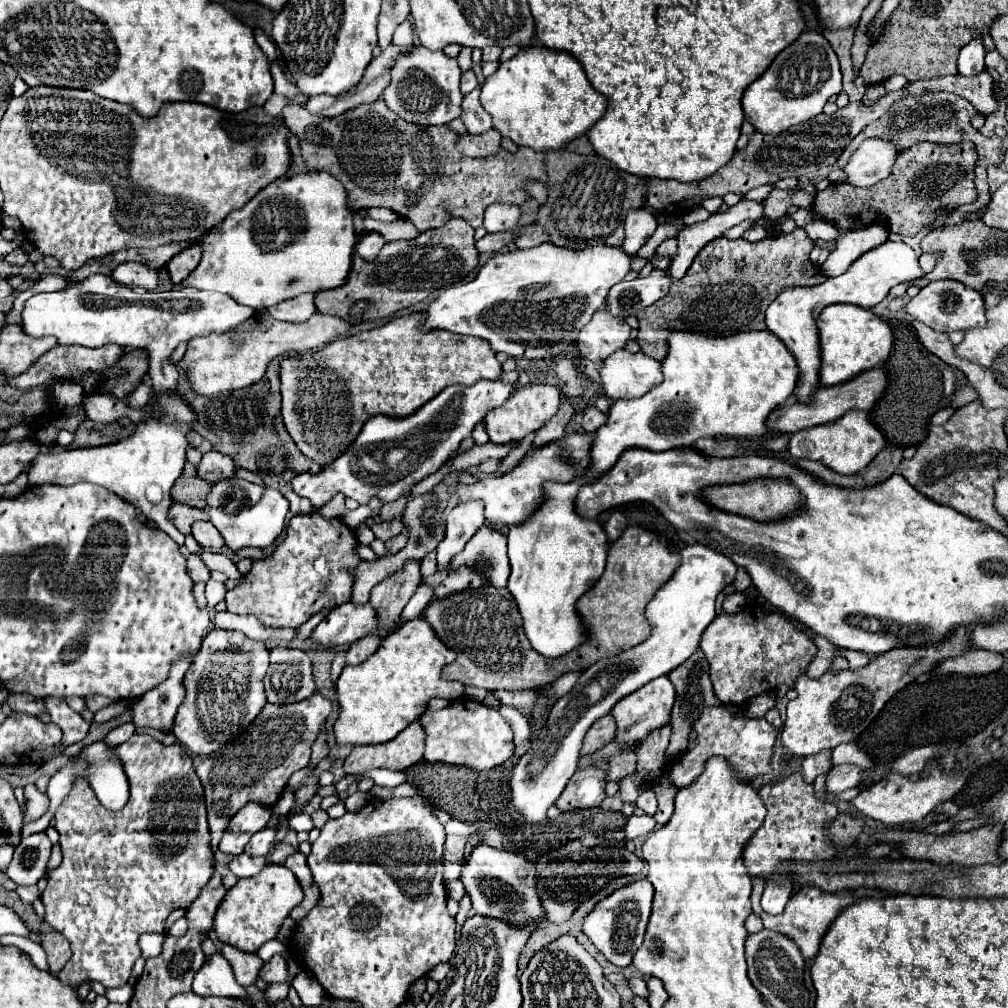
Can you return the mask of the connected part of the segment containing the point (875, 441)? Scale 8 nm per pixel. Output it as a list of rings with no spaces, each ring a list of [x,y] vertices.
[[[849,410],[837,422],[795,432],[791,436],[791,442],[789,442],[789,452],[791,452],[793,458],[819,460],[827,468],[831,468],[839,474],[857,474],[877,456],[877,452],[883,446],[885,446],[885,436],[873,426],[873,422],[869,422],[867,412]]]

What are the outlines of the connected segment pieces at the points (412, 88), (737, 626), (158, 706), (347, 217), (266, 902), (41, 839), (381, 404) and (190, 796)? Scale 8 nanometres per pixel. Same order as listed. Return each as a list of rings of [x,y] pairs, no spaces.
[[[417,46],[411,54],[397,58],[391,74],[393,78],[389,88],[383,92],[383,100],[393,112],[397,112],[407,122],[433,126],[433,124],[449,124],[451,120],[461,116],[461,102],[463,102],[463,94],[459,92],[461,72],[457,60],[445,56],[445,52],[441,50],[433,52],[429,48]]]
[[[749,610],[719,614],[703,632],[701,650],[709,662],[717,700],[733,706],[769,692],[779,684],[795,686],[797,678],[807,672],[809,662],[817,654],[813,638],[777,610],[759,610],[759,616]]]
[[[177,660],[171,668],[169,678],[153,688],[151,692],[143,694],[139,704],[133,706],[135,726],[151,726],[151,728],[171,728],[173,718],[177,714],[179,704],[185,698],[185,688],[183,688],[183,676],[189,668],[189,660]]]
[[[305,172],[271,182],[243,208],[233,210],[221,226],[205,234],[201,242],[203,258],[183,284],[229,294],[235,302],[251,308],[269,308],[303,292],[321,292],[341,286],[349,274],[349,266],[353,264],[355,244],[357,232],[353,224],[353,210],[349,210],[341,182],[325,172]]]
[[[267,864],[253,878],[243,878],[231,890],[227,890],[227,896],[217,908],[213,930],[217,932],[221,942],[231,944],[243,952],[257,952],[261,944],[275,938],[281,928],[281,922],[301,900],[303,890],[297,882],[297,876],[285,866]]]
[[[37,832],[27,836],[13,854],[11,864],[5,874],[19,886],[37,884],[47,868],[47,860],[51,856],[51,840],[45,832]]]
[[[419,312],[417,314],[409,314],[409,316],[397,316],[393,318],[391,322],[383,324],[383,326],[377,326],[377,328],[371,328],[371,330],[365,330],[365,332],[359,332],[355,336],[347,336],[347,338],[339,338],[327,346],[323,346],[319,352],[315,354],[305,354],[301,358],[285,358],[281,362],[281,394],[283,394],[283,416],[285,416],[285,426],[287,426],[287,432],[291,434],[293,442],[297,444],[297,448],[313,462],[321,464],[323,462],[331,462],[335,460],[339,454],[343,454],[347,450],[347,446],[351,446],[353,438],[357,438],[357,434],[361,432],[363,424],[371,418],[371,416],[377,416],[377,414],[385,414],[385,416],[395,416],[395,418],[405,418],[409,414],[413,414],[417,408],[421,408],[425,402],[429,402],[431,398],[435,398],[441,390],[445,390],[447,386],[451,384],[475,384],[477,380],[499,380],[503,374],[501,370],[501,364],[497,362],[495,358],[495,352],[493,348],[489,346],[489,342],[485,342],[483,338],[473,338],[473,336],[459,336],[459,334],[453,334],[453,332],[445,332],[445,330],[431,330],[431,332],[421,332],[419,330]]]
[[[133,734],[125,744],[117,746],[115,748],[115,754],[119,756],[119,760],[123,762],[123,768],[129,776],[129,784],[131,784],[131,798],[127,802],[127,806],[119,812],[109,812],[101,806],[101,802],[97,802],[93,790],[89,788],[89,784],[85,780],[79,780],[73,790],[67,794],[67,798],[61,802],[61,806],[57,808],[55,812],[55,828],[59,832],[59,846],[63,850],[63,862],[51,870],[49,874],[49,882],[47,882],[47,888],[43,890],[41,894],[41,900],[45,904],[45,922],[61,932],[69,944],[71,944],[71,950],[73,950],[73,956],[71,960],[65,964],[65,968],[57,974],[57,978],[63,982],[63,984],[71,984],[71,986],[79,986],[81,982],[85,980],[97,980],[101,982],[105,988],[119,988],[123,984],[127,984],[129,976],[131,976],[131,968],[135,964],[135,960],[141,956],[141,948],[139,948],[139,936],[145,934],[145,932],[155,932],[155,934],[161,934],[165,930],[165,920],[167,916],[177,910],[177,908],[189,908],[191,902],[199,896],[201,888],[209,882],[211,874],[213,874],[213,866],[215,866],[215,860],[213,860],[213,852],[209,848],[209,828],[207,828],[207,812],[205,812],[205,798],[203,798],[203,786],[201,786],[201,780],[197,778],[195,774],[195,768],[193,768],[193,762],[191,762],[191,754],[179,746],[179,744],[173,744],[173,746],[165,746],[161,742],[157,742],[155,738],[147,736],[147,734]]]

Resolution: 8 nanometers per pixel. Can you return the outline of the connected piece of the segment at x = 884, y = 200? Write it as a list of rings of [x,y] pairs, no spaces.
[[[931,142],[913,144],[897,154],[897,162],[889,178],[871,188],[853,188],[843,182],[829,184],[823,192],[815,194],[813,214],[819,220],[833,222],[841,232],[857,230],[881,218],[887,230],[899,236],[919,234],[923,228],[933,228],[937,216],[947,216],[951,210],[977,200],[975,192],[975,164],[977,152],[973,142],[953,146],[935,146]]]

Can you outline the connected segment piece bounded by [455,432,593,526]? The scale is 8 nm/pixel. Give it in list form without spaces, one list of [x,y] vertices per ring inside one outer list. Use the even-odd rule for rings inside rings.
[[[573,432],[569,438],[563,438],[559,442],[547,444],[543,448],[537,448],[529,454],[529,458],[521,460],[511,472],[507,472],[501,478],[487,478],[483,482],[477,482],[473,486],[463,486],[457,484],[455,490],[459,494],[461,502],[469,500],[483,500],[485,502],[485,518],[489,522],[503,522],[505,526],[517,524],[527,520],[541,504],[541,486],[547,480],[557,480],[557,482],[571,482],[581,478],[587,472],[589,464],[589,450],[591,450],[593,434],[589,432]]]

